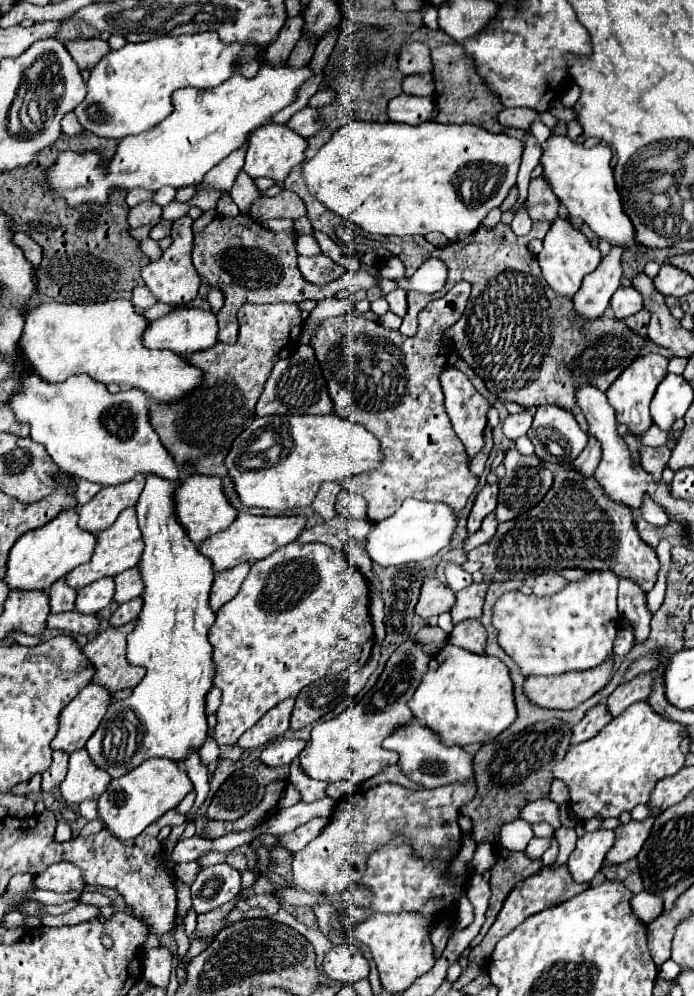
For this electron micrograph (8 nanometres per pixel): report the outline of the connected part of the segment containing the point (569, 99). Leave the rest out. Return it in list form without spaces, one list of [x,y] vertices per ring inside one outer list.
[[[570,84],[570,88],[564,92],[564,96],[560,98],[560,102],[566,106],[566,108],[574,108],[574,104],[578,102],[580,98],[580,88],[576,84]]]

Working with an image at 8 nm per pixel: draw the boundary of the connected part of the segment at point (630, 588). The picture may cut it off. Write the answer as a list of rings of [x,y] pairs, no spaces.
[[[620,580],[618,588],[620,616],[634,628],[634,644],[642,644],[650,634],[650,612],[646,608],[646,594],[632,580]]]

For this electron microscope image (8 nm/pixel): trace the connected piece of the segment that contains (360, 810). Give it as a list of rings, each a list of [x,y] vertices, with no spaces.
[[[470,778],[466,782],[456,782],[434,790],[406,790],[398,784],[380,784],[372,790],[344,796],[340,802],[336,802],[334,814],[330,816],[330,822],[322,830],[322,834],[314,838],[302,852],[294,854],[292,860],[294,884],[306,892],[316,892],[316,894],[340,894],[348,886],[354,888],[354,884],[360,880],[360,874],[366,870],[366,860],[370,852],[380,848],[380,844],[386,844],[398,830],[402,830],[404,836],[414,844],[416,852],[424,854],[426,858],[442,858],[442,860],[454,858],[456,852],[460,850],[460,838],[462,838],[462,832],[456,822],[458,810],[462,804],[470,802],[474,794],[476,794],[476,784]]]

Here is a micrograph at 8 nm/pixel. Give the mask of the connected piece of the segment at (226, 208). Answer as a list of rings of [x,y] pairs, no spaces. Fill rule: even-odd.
[[[226,194],[226,196],[222,196],[220,198],[220,202],[218,202],[218,206],[216,206],[216,210],[220,212],[220,214],[224,214],[224,216],[238,216],[240,214],[240,210],[238,210],[238,206],[232,202],[232,198]]]

